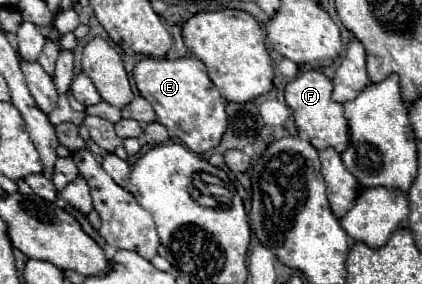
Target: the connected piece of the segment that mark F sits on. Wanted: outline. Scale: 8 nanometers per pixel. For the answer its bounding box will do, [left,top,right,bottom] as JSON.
[285,70,349,154]

